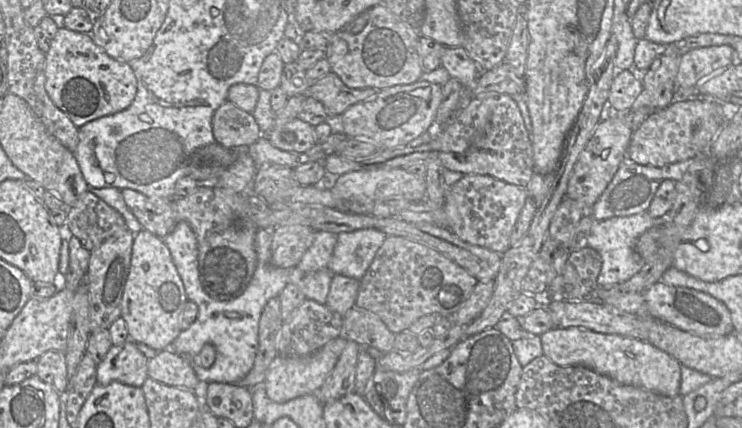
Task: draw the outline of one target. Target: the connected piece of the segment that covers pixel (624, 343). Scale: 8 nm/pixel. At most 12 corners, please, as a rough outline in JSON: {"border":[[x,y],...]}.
{"border":[[580,327],[540,335],[558,366],[679,394],[682,365],[648,342]]}

